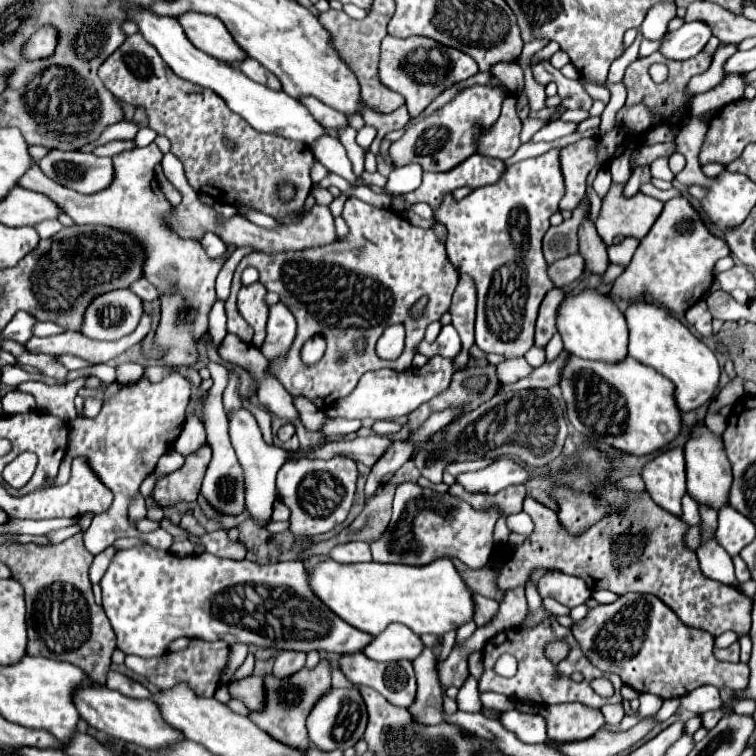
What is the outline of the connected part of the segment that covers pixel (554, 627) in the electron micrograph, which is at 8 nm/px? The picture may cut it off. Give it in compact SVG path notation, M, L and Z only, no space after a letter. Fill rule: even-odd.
M545 618L543 622L539 622L537 626L531 626L531 628L511 628L511 630L503 630L499 632L497 636L493 636L485 648L483 648L483 662L485 662L485 672L479 680L479 690L491 690L491 692L499 692L499 694L505 694L509 700L515 700L515 702L533 702L537 706L545 706L545 704L563 704L563 702L581 702L585 706L591 706L591 708L601 708L605 704L621 704L621 694L619 694L619 688L621 688L621 680L617 674L613 672L601 672L597 668L593 668L587 660L587 656L583 654L579 642L575 640L573 632L565 626L561 626L559 622L551 620L551 618ZM551 640L567 640L571 644L571 652L569 656L559 662L559 664L553 664L545 658L543 654L543 646ZM501 654L513 654L519 662L519 668L517 668L517 674L513 678L501 678L493 672L493 664L495 660L501 656ZM575 674L581 674L581 680L575 678ZM593 678L609 678L615 686L615 694L611 698L601 698L593 692L593 688L589 686L589 682Z

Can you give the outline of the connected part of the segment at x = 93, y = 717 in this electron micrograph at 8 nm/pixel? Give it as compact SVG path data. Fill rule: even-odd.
M87 682L75 690L73 702L75 702L79 716L89 726L93 726L93 728L97 728L113 738L127 740L127 742L139 744L139 746L149 748L149 750L157 750L163 744L171 744L171 740L183 740L181 732L175 732L165 720L161 720L159 708L155 708L155 702L151 702L151 700L127 698L127 696L119 694L117 690L111 690L107 686L101 686L97 682Z

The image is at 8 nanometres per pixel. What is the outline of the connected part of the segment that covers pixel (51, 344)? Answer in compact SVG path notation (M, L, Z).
M143 312L143 318L141 318L137 330L117 342L97 342L97 340L91 340L77 332L63 332L63 334L55 334L55 336L47 336L47 338L33 336L23 346L29 352L73 354L73 356L79 356L93 364L101 364L101 362L109 362L109 360L117 358L127 348L141 342L149 334L149 330L151 330L151 316L147 312Z

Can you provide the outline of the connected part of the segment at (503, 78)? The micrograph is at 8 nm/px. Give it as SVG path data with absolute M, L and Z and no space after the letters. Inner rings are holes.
M517 62L497 63L492 66L491 72L512 93L518 93L524 87L524 74Z

